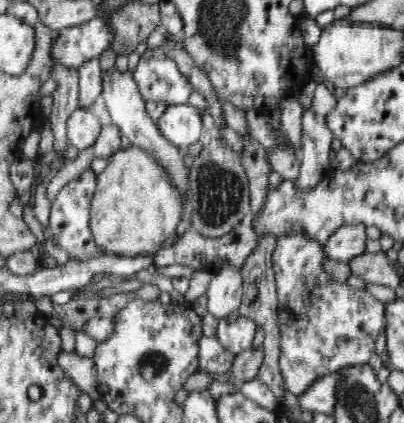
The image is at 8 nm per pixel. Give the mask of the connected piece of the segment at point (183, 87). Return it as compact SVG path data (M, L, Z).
M162 47L147 49L132 76L145 102L165 102L166 106L186 104L197 107L200 115L207 109L205 98L187 82L176 61L167 57Z

